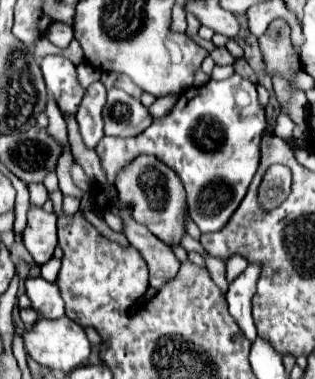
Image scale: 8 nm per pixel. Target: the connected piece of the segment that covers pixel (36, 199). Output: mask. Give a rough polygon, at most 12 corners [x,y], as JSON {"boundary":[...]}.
{"boundary":[[41,183],[29,185],[31,205],[43,207],[47,191]]}

